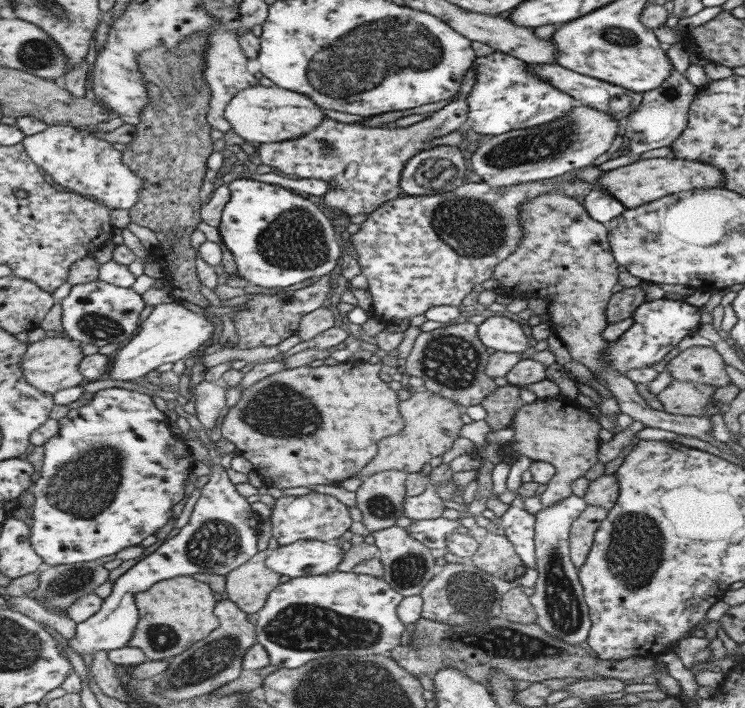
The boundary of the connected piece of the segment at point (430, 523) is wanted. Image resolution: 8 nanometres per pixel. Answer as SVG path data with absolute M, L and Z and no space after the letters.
M440 517L432 520L414 520L408 529L408 533L414 539L433 548L437 552L446 551L446 536L460 528L460 521Z

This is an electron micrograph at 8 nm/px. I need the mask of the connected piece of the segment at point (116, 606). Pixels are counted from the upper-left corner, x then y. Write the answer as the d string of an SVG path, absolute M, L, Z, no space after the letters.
M214 463L212 467L209 482L203 486L188 523L172 539L160 542L154 552L118 577L112 592L104 599L102 608L88 620L77 624L76 637L69 642L78 655L94 656L99 650L112 651L128 646L140 621L134 594L172 577L192 574L227 575L258 552L256 546L263 518L252 511L246 497L236 491L224 467Z

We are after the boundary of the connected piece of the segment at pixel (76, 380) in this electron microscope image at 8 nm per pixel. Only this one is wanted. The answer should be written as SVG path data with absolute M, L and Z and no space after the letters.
M46 337L38 342L34 342L26 348L24 358L21 360L20 367L24 373L24 379L34 385L34 387L44 391L44 393L55 394L58 390L78 386L84 375L80 372L80 362L82 362L84 352L80 349L81 343L73 341L71 338Z

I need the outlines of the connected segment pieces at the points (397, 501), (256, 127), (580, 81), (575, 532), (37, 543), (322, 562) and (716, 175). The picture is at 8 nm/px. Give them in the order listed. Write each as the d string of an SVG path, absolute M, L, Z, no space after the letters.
M396 469L383 470L363 479L355 492L356 507L370 532L396 526L396 520L404 516L406 480L408 473Z
M262 85L252 86L240 90L226 106L224 116L230 122L231 129L242 139L249 142L257 142L262 145L266 142L294 141L307 133L318 129L325 118L321 106L318 106L306 94L298 94L292 90L284 90L273 85L264 87Z
M529 63L526 65L538 77L550 81L554 88L558 87L560 91L566 91L577 103L596 108L600 112L610 112L610 98L622 93L630 95L633 106L638 106L642 102L641 92L628 92L620 86L578 74L578 72L564 68L562 65Z
M587 505L570 528L571 561L578 569L588 556L595 539L595 532L600 523L607 517L608 511L604 507Z
M111 387L99 390L93 394L92 402L85 406L80 406L76 410L70 410L67 416L59 420L58 434L55 434L44 444L44 461L42 468L32 486L34 503L29 509L32 516L32 527L30 527L30 544L36 554L43 558L45 566L58 566L58 564L74 564L75 562L98 561L102 556L112 556L130 548L130 546L140 545L140 542L152 534L156 534L162 526L168 524L172 518L172 507L180 504L182 500L187 500L186 496L186 474L194 466L195 458L186 443L186 439L181 435L175 437L168 427L170 421L166 414L160 412L151 400L151 395L124 388Z
M301 540L268 549L266 566L291 578L328 574L344 560L344 550L336 542Z
M652 158L634 162L629 166L605 172L598 181L598 188L612 194L627 209L638 208L660 198L699 189L725 188L724 171L702 162L667 158Z

